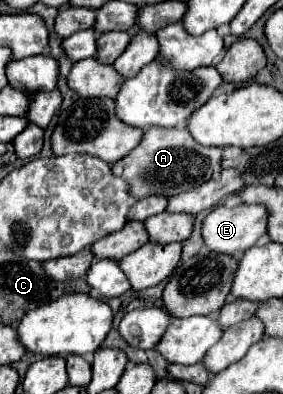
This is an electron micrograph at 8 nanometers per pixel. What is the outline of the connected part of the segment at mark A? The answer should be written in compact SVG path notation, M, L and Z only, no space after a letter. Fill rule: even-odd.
M150 127L144 133L142 143L124 159L114 165L114 175L124 177L130 183L130 193L134 199L142 199L152 195L152 181L154 181L154 195L174 197L182 191L190 191L192 187L208 181L218 169L222 161L222 147L202 147L194 143L190 131L186 127Z

